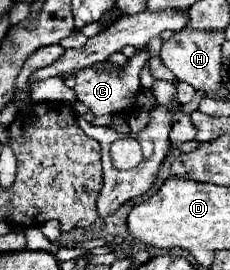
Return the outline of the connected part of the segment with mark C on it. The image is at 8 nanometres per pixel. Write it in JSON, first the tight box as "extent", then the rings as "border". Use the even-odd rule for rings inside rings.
{"extent":[74,47,150,115],"border":[[[146,47],[146,49],[136,49],[136,53],[130,57],[130,63],[122,67],[108,69],[108,71],[86,67],[78,71],[74,77],[76,79],[76,87],[74,87],[76,99],[84,103],[92,115],[114,115],[114,113],[134,109],[136,97],[140,93],[140,73],[142,73],[142,67],[148,65],[148,61],[150,61],[150,51]]]}

